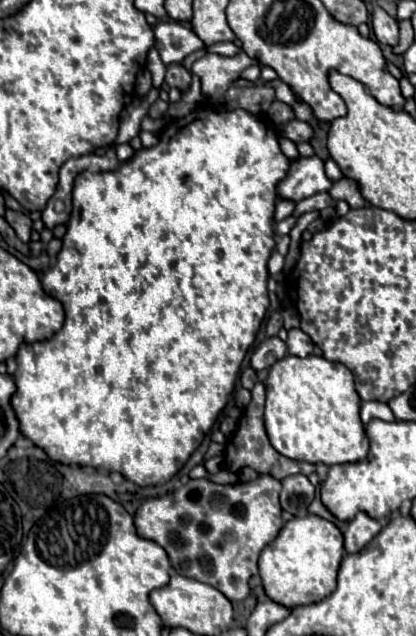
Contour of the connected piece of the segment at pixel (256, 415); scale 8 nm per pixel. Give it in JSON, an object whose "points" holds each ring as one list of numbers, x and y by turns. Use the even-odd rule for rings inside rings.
{"points":[[258,382,254,388,252,388,252,402,248,404,246,408,246,414,240,422,240,428,236,432,236,436,228,442,226,446,226,464,228,464,228,470,232,472,238,472,240,468,244,466,250,466,254,468,258,474,272,474,274,478,278,480,284,480,286,476,292,476,292,474,304,474,304,476,310,476,316,466,314,464,308,464,308,462,298,462,298,460,290,460,282,454,278,454,268,436,266,436,266,430,264,430,264,384]]}

